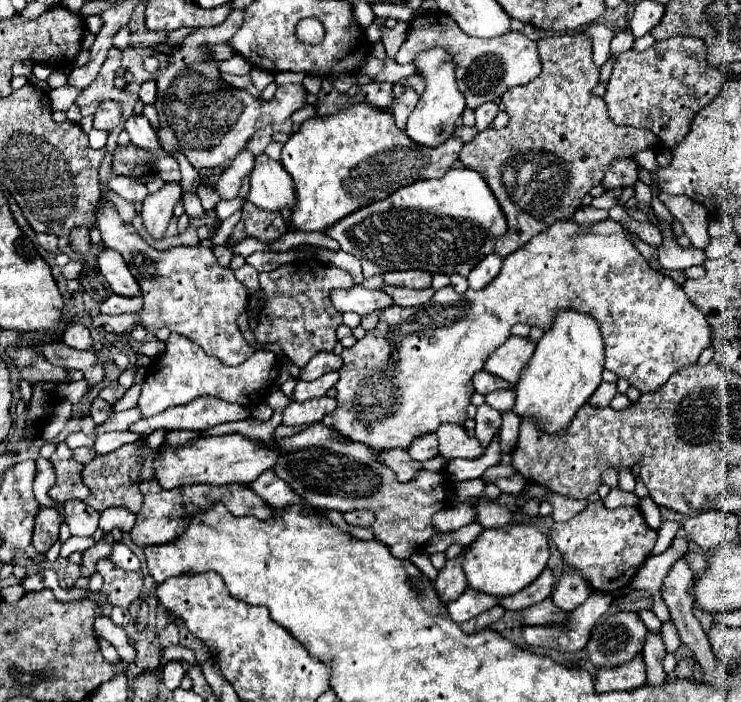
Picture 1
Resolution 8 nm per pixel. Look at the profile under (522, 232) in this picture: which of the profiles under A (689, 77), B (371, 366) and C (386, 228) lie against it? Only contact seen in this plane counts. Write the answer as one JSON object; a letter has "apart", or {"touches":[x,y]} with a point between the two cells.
{"A":{"touches":[629,125]},"B":{"touches":[537,234]},"C":{"touches":[496,200]}}

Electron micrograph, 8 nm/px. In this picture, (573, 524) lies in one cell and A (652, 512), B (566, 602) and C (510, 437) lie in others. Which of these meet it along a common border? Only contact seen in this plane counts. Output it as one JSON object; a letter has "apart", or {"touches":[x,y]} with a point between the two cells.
{"A":{"touches":[644,520]},"B":{"touches":[580,576]},"C":"apart"}

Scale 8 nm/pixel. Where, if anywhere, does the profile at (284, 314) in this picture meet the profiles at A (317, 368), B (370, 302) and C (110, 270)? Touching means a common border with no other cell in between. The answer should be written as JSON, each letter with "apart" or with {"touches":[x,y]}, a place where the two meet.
{"A":{"touches":[316,354]},"B":{"touches":[332,301]},"C":"apart"}

